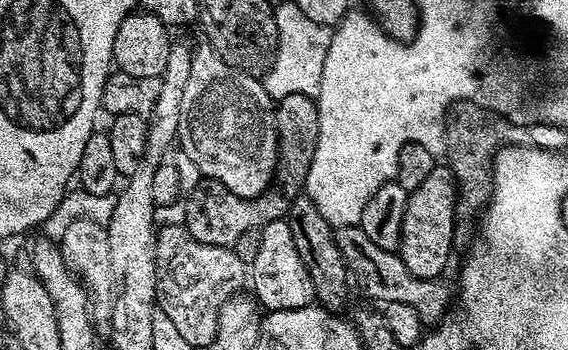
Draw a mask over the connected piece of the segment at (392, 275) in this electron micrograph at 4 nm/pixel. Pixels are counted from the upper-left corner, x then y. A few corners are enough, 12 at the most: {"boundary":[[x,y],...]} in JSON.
{"boundary":[[359,226],[338,228],[350,277],[432,326],[451,307],[441,278],[415,278]]}

